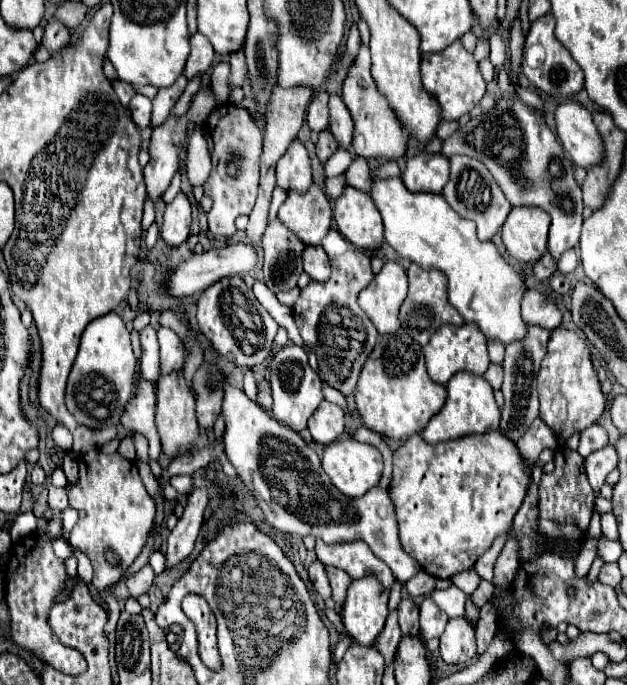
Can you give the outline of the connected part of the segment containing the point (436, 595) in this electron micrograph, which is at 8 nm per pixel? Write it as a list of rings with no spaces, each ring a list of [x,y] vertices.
[[[450,586],[446,590],[434,590],[430,598],[440,606],[442,612],[448,614],[448,618],[464,618],[464,606],[468,596],[460,588]]]

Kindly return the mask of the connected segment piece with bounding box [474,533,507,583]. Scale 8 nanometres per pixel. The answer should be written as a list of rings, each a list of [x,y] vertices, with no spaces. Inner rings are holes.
[[[507,533],[498,536],[492,544],[492,548],[486,551],[474,564],[474,569],[478,572],[481,578],[492,583],[493,577],[493,567],[494,564],[504,547],[504,544],[507,540]]]

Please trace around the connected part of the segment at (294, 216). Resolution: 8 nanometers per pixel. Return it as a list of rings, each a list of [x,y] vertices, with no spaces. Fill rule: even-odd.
[[[312,184],[312,190],[304,196],[288,192],[286,202],[278,210],[278,220],[306,246],[320,244],[332,228],[332,206],[322,188]]]

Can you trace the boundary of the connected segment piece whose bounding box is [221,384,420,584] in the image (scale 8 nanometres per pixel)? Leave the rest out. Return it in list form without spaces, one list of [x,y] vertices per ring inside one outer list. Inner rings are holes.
[[[228,384],[222,390],[225,454],[230,464],[236,468],[238,478],[258,500],[266,522],[274,530],[298,536],[314,534],[328,544],[364,540],[374,556],[380,558],[402,584],[406,584],[420,570],[420,564],[416,564],[416,560],[412,560],[412,556],[408,556],[400,544],[388,490],[380,490],[376,486],[362,498],[346,498],[336,490],[336,486],[332,486],[326,472],[322,470],[320,458],[298,432],[278,424],[242,390]]]

